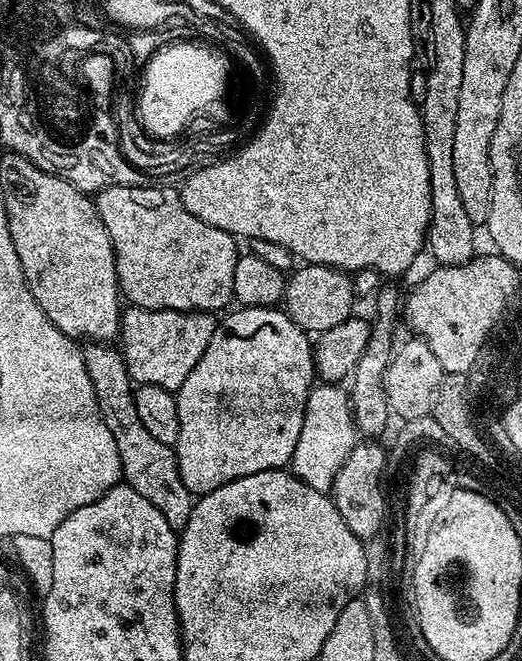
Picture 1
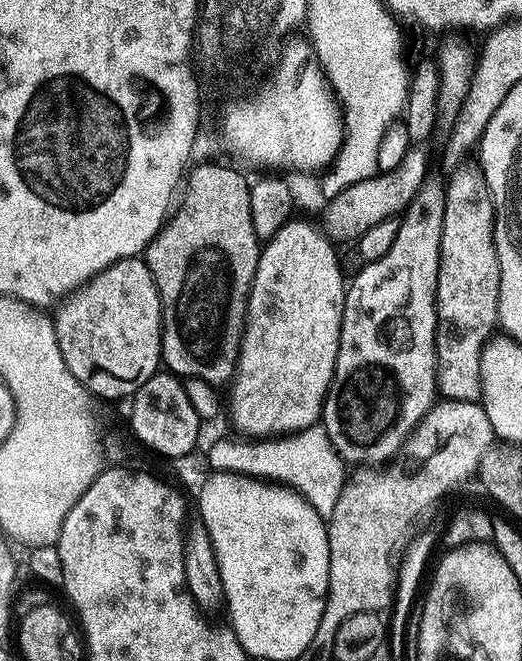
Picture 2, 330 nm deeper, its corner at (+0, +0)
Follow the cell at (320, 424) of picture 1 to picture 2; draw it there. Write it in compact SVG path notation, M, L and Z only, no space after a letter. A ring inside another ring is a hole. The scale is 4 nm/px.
M313 426L304 428L303 431L293 433L289 437L277 440L265 441L264 448L259 448L259 443L248 440L216 440L209 448L206 448L209 469L218 472L237 472L238 474L246 474L247 476L258 476L269 482L279 482L289 488L293 488L295 492L300 493L310 502L310 506L314 506L314 510L318 510L318 514L325 518L334 514L334 505L338 502L338 494L342 494L342 486L346 479L346 462L336 452L336 448L330 442L330 438L326 434L326 430L322 426Z

